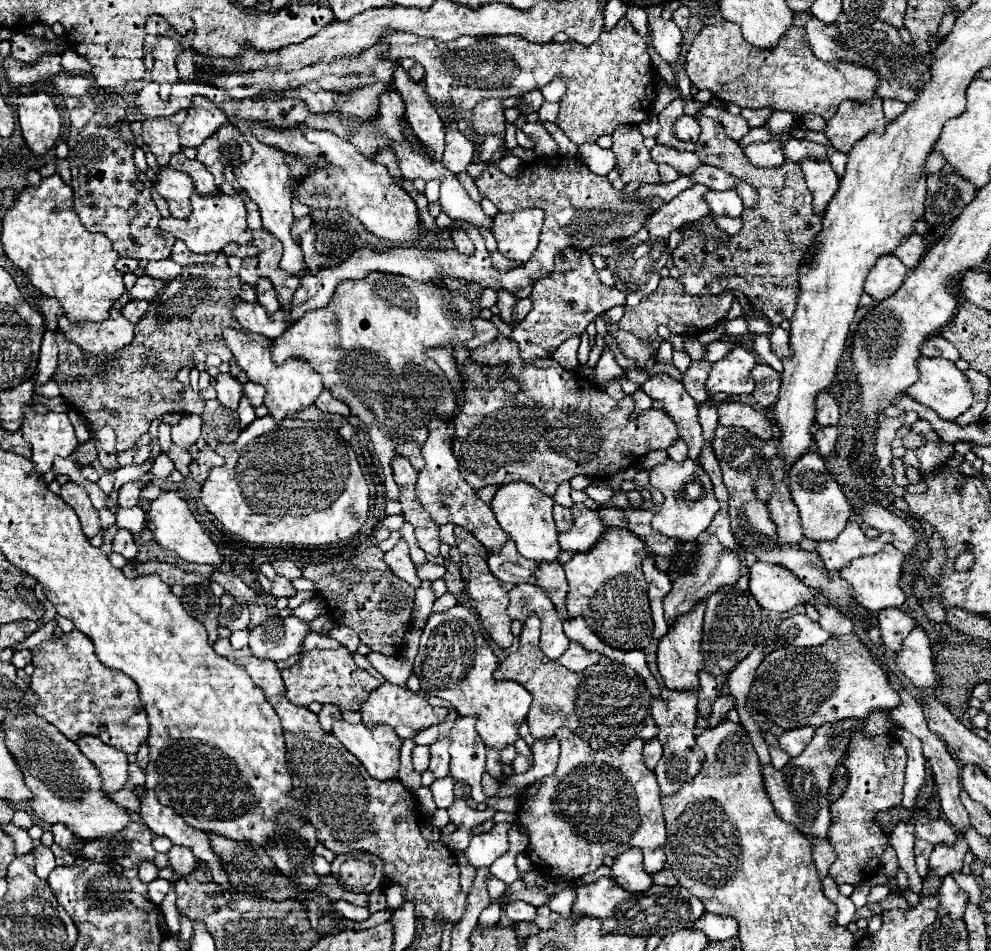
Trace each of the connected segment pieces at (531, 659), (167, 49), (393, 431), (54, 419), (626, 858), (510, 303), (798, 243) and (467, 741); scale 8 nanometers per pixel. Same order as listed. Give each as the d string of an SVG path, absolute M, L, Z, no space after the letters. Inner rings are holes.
M533 612L523 624L519 650L507 656L493 674L497 680L515 680L531 692L533 704L527 714L527 724L533 736L547 738L553 736L557 728L565 726L587 740L595 750L603 750L607 746L623 748L633 738L651 740L657 736L657 728L651 718L651 692L635 670L623 664L595 664L575 674L555 660L547 660L539 648L539 634L539 618Z
M157 36L157 44L151 50L153 56L153 70L151 70L151 80L159 84L173 84L179 80L175 60L183 52L183 46L167 36Z
M371 272L365 280L347 280L341 282L329 302L329 306L319 310L309 310L299 322L295 322L289 330L283 332L273 344L273 360L281 364L289 356L301 356L313 364L313 368L323 376L323 386L333 392L335 398L345 400L351 408L351 414L361 418L369 428L371 442L375 446L377 458L381 458L383 466L386 496L399 498L397 482L393 480L391 462L395 458L395 448L405 442L417 442L423 446L427 440L427 426L431 414L435 412L439 420L455 420L459 414L459 398L447 380L445 372L431 360L425 350L427 348L445 348L451 346L455 354L457 370L463 378L463 384L471 384L473 388L487 388L487 364L479 364L471 360L471 350L465 342L475 334L473 330L473 310L477 302L469 300L465 294L451 290L443 284L433 282L417 282L407 276L387 274L387 272Z
M23 406L23 438L33 446L31 462L39 474L51 470L57 456L67 458L79 446L75 428L65 412L39 414L31 406Z
M629 848L615 858L613 878L629 892L647 892L653 886L653 878L643 870L643 854L639 848Z
M499 290L499 300L497 300L497 306L501 310L501 320L505 324L511 324L513 322L513 308L515 304L519 302L519 298L515 298L513 292L507 292L507 290Z
M707 104L695 114L695 118L701 118L701 136L695 144L697 156L705 164L721 168L755 186L759 192L759 204L753 210L743 212L743 228L739 236L731 236L727 244L711 244L711 240L703 240L697 232L683 230L683 242L673 252L673 262L681 272L679 280L683 284L683 292L689 296L713 296L733 288L745 294L747 300L767 314L773 324L781 324L795 312L801 260L815 236L821 232L821 218L813 214L811 192L803 180L803 172L791 160L787 160L783 168L751 166L743 148L735 142L749 132L749 126L741 116L733 116L713 104ZM719 272L727 272L727 276L719 280Z
M459 716L455 720L445 720L441 724L435 724L433 728L417 732L415 738L413 738L413 742L415 744L431 744L431 742L441 740L441 738L449 738L451 740L451 748L449 748L449 752L451 752L451 766L449 766L451 776L457 782L469 784L473 788L471 798L477 804L485 804L487 796L481 790L481 776L485 772L485 744L483 744L483 740L479 740L479 734L475 732L475 718L473 716Z

